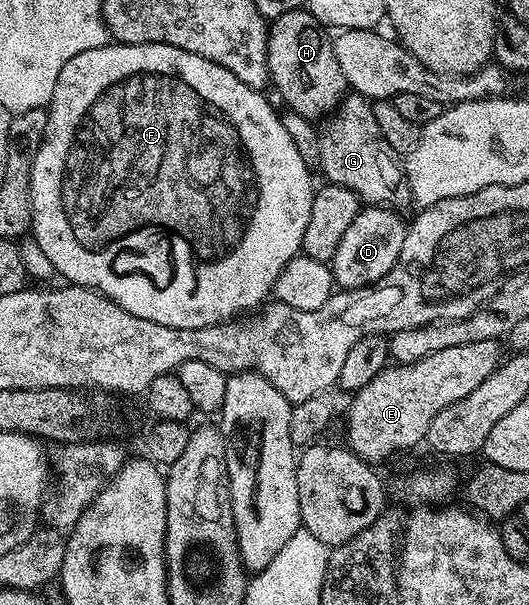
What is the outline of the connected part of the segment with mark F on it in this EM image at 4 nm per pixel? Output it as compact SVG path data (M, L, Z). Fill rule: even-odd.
M158 42L135 44L134 46L110 44L103 48L91 48L87 52L79 52L79 56L67 60L63 72L59 72L59 80L55 84L53 98L47 107L49 119L47 120L45 140L41 143L39 152L35 156L35 164L31 168L31 208L33 209L31 236L39 244L39 248L43 248L44 254L51 259L51 264L55 264L58 275L66 283L74 286L86 286L88 290L98 290L103 297L110 298L115 304L119 304L119 308L131 312L131 316L139 316L143 320L155 320L155 324L167 324L167 328L207 328L236 319L241 316L244 310L254 309L253 311L256 311L272 295L273 285L279 272L283 272L285 265L301 249L303 232L307 232L307 220L311 220L311 204L315 189L315 181L313 182L312 176L309 175L312 174L311 167L303 160L303 156L299 156L299 151L295 149L295 140L291 140L287 128L283 128L281 114L278 111L273 111L272 104L264 98L265 96L262 91L252 90L250 86L243 84L243 80L239 80L239 76L235 76L235 72L227 72L227 68L223 68L203 56L195 56L183 48L175 48Z

